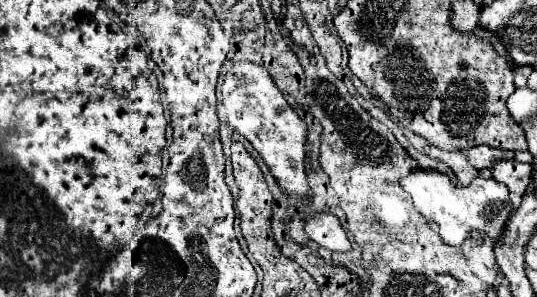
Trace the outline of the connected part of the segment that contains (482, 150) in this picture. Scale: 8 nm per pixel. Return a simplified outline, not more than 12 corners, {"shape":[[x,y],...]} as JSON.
{"shape":[[486,144],[466,152],[474,168],[492,168],[514,156],[510,150],[496,150]]}

